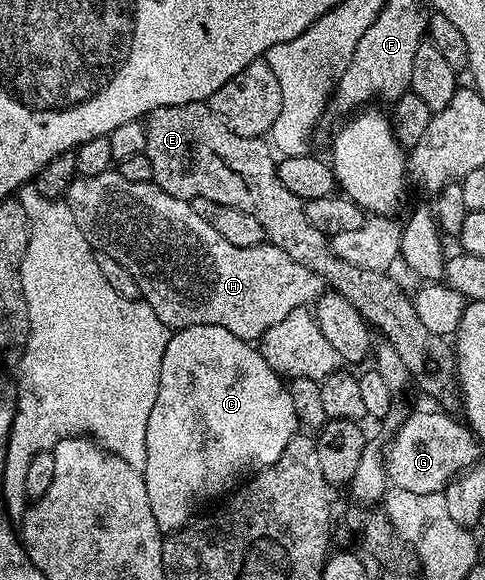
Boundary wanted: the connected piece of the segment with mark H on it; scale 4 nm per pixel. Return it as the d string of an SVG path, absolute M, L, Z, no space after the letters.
M107 172L88 176L78 176L67 188L65 201L70 203L72 216L76 216L76 224L80 232L94 247L95 251L112 256L132 276L138 279L141 301L147 302L164 320L171 331L183 330L196 324L216 324L220 328L228 328L232 336L240 336L244 341L253 343L261 339L272 324L277 324L301 306L309 307L323 293L324 283L312 268L304 268L304 264L296 264L288 252L280 252L280 248L263 244L252 248L236 248L220 236L220 232L196 216L188 202L176 196L168 196L155 186L153 182L132 184L132 180L124 180L116 172Z

